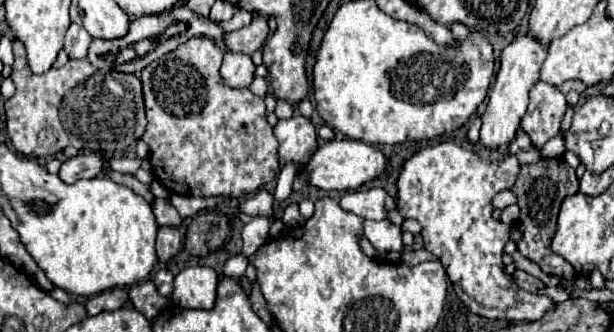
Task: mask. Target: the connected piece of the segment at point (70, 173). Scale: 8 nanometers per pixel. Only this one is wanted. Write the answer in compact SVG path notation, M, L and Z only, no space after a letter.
M78 153L76 157L68 159L60 167L60 179L64 183L74 183L78 179L94 179L102 171L108 169L108 157L102 153Z

